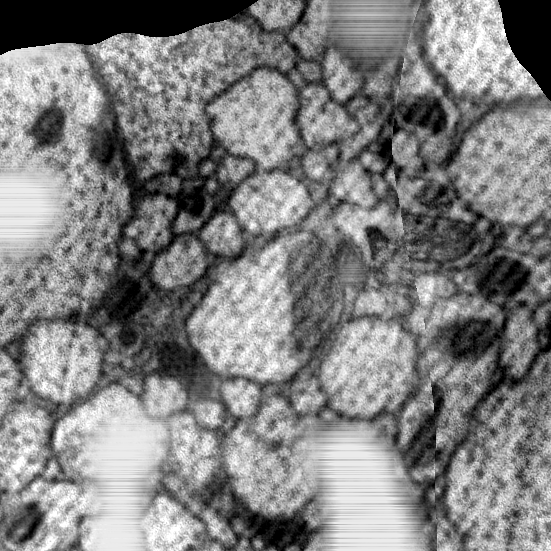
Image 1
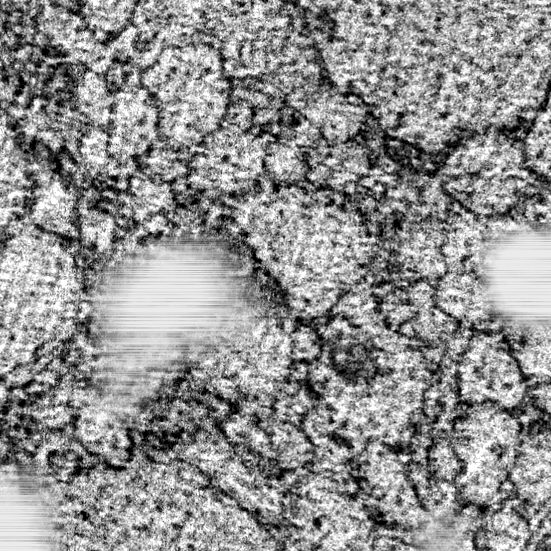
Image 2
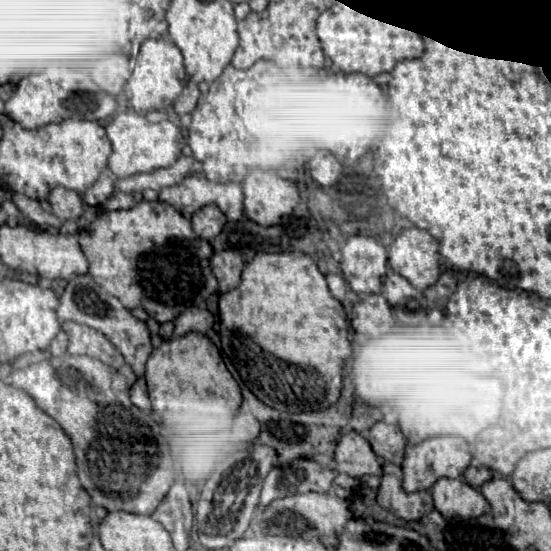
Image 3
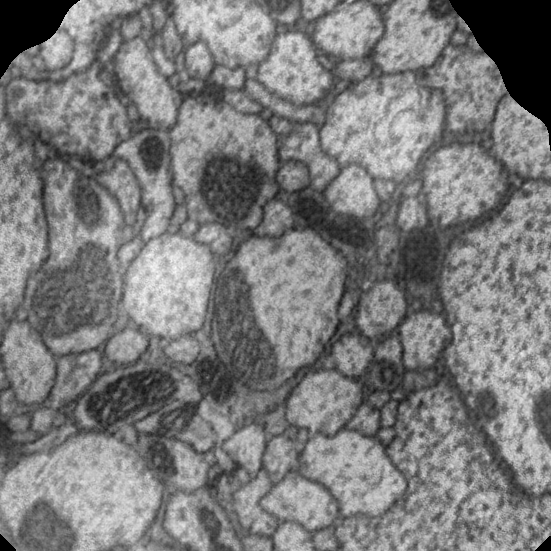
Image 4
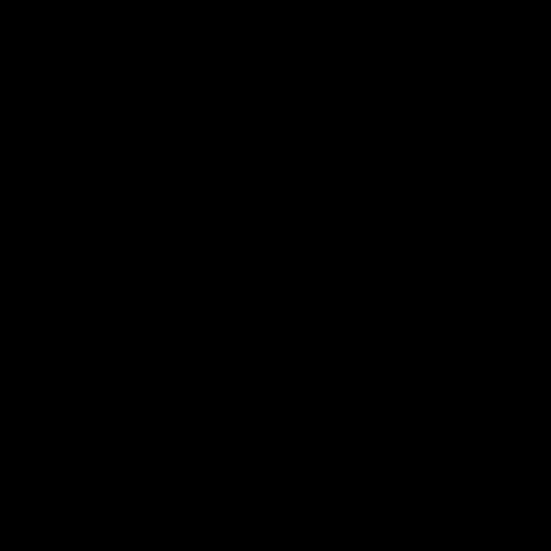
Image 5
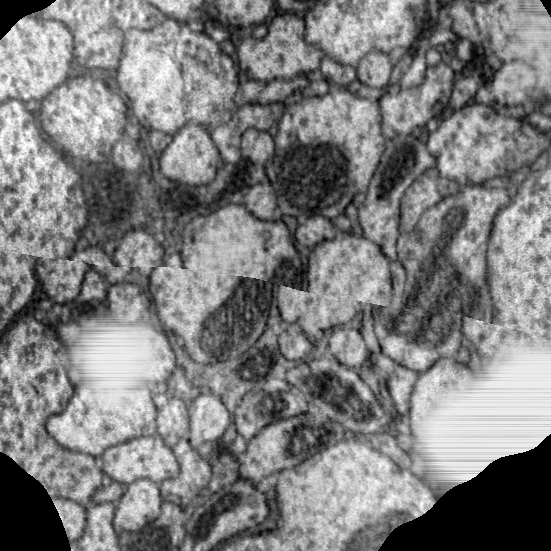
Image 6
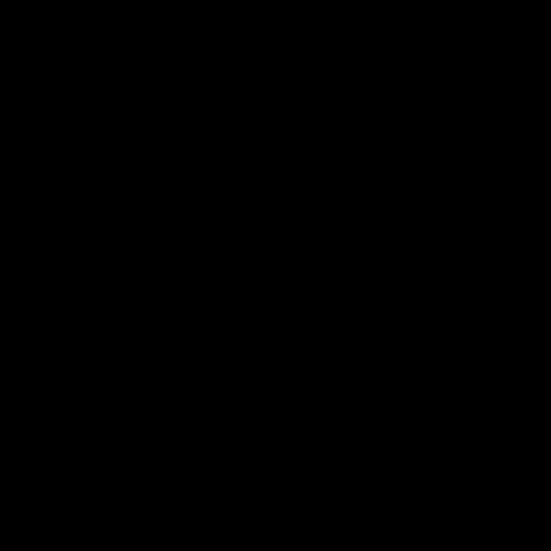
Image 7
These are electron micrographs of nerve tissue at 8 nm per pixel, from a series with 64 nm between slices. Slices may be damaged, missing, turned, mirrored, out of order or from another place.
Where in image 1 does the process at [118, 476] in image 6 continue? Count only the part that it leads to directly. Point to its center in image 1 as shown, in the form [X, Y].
[320, 120]

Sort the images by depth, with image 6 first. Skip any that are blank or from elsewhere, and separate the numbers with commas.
6, 3, 4, 2, 1

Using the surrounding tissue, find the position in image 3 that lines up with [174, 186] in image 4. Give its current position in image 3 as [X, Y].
[126, 310]

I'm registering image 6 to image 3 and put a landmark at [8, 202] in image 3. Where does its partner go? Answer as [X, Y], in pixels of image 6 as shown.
[425, 37]

